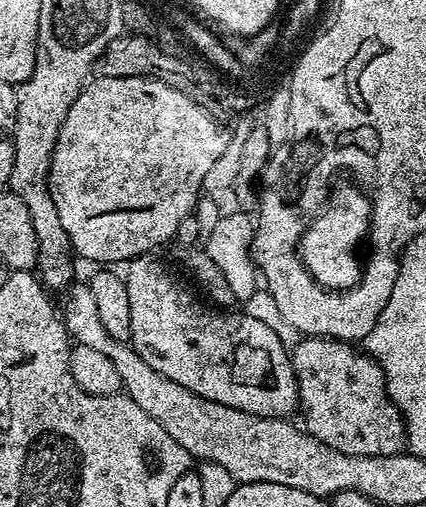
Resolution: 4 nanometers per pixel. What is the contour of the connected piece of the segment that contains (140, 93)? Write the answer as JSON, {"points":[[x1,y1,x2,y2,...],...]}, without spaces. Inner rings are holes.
{"points":[[95,77,87,81,82,91,76,96,72,108,68,108,68,116,64,116,64,124,60,128,60,136,56,140,56,148,50,165,50,195,52,204,56,204,56,212,60,216,60,224,64,224,64,232,68,232,71,251,94,264,114,264,110,262,129,263,130,259,141,254,150,254,157,246,162,246,182,226,182,221,191,217,200,197,198,189,206,177,211,177,212,164,219,159,228,143,228,137,222,131,223,123,214,118,209,110,184,92,154,77,141,78,104,78]]}

